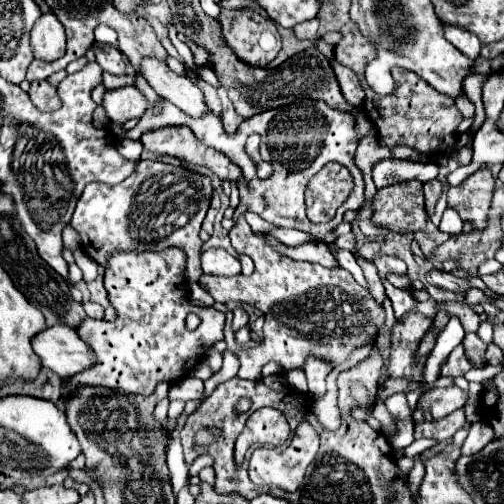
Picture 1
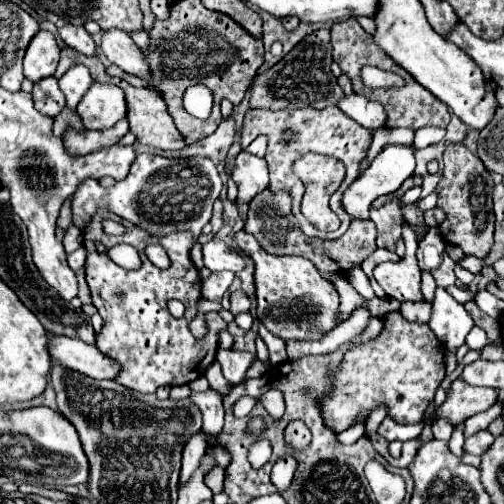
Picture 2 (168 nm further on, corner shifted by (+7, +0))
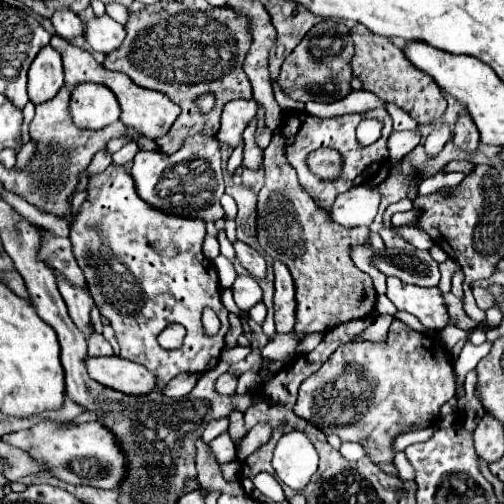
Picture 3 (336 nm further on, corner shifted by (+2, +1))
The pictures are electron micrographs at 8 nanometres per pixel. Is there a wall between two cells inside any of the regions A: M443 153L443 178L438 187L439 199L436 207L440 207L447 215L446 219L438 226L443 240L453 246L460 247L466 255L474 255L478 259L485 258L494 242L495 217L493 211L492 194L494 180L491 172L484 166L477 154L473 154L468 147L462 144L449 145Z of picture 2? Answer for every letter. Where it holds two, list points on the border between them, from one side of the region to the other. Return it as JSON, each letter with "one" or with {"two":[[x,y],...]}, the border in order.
{"A":"one"}

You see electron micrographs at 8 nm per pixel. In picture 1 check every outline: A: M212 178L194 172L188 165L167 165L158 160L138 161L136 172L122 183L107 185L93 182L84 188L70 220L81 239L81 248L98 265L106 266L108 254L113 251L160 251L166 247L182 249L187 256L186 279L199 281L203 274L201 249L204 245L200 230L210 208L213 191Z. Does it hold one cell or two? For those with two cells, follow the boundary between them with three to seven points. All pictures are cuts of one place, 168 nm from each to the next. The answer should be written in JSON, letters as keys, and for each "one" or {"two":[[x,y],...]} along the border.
{"A":"one"}

